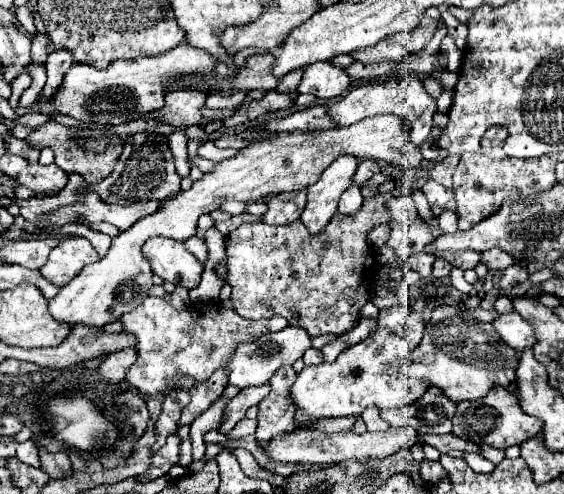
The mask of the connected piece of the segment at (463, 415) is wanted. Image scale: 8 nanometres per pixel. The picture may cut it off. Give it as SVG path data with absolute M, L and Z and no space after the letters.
M504 388L490 390L488 396L472 400L472 402L460 402L454 414L454 434L468 438L476 444L488 444L488 446L502 448L502 450L508 446L526 442L528 438L536 436L542 430L542 426L544 422L540 422L534 416L524 414L524 410L520 410L516 394Z

